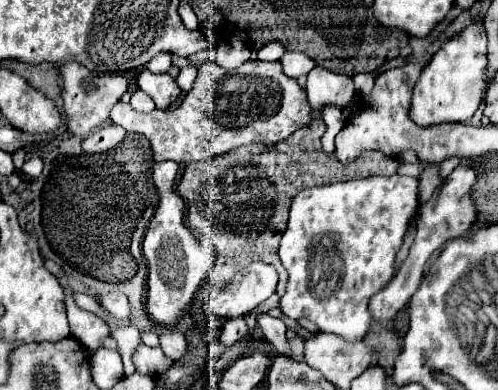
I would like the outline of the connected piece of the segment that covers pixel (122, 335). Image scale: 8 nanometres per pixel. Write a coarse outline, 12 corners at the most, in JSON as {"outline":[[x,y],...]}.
{"outline":[[109,324],[117,340],[125,374],[133,374],[133,358],[141,344],[139,330],[131,324]]}

